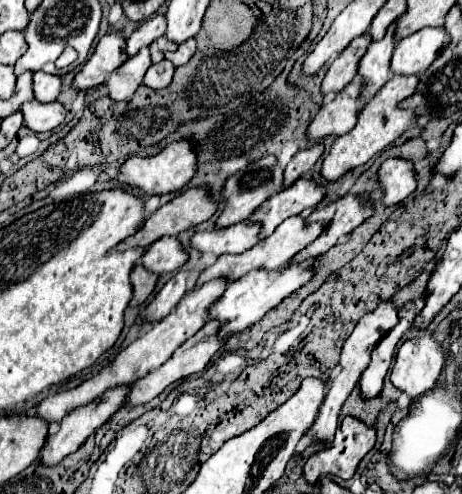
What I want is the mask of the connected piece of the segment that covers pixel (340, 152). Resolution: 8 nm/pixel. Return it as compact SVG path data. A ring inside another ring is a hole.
M397 75L397 77L389 79L373 99L367 101L367 105L359 111L357 125L349 133L337 137L333 141L329 153L325 155L323 167L321 167L321 177L323 179L337 181L349 169L355 169L359 165L365 165L371 157L375 157L379 151L383 151L385 147L389 147L397 139L397 135L403 133L415 121L413 111L399 109L397 103L403 101L407 95L411 95L411 91L415 91L417 81L419 81L419 77L403 77L403 75Z

